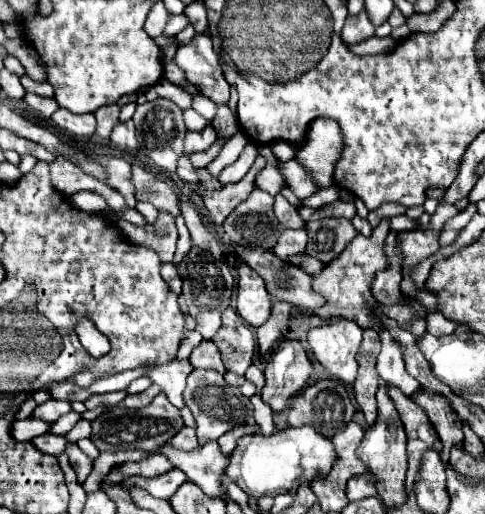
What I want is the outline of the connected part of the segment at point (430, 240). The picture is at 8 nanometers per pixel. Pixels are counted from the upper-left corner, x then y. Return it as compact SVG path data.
M439 203L437 211L433 213L429 225L425 225L423 229L417 229L417 231L407 231L407 233L401 233L401 241L399 241L399 247L401 247L401 253L403 253L403 281L401 281L401 289L407 297L417 297L419 301L423 301L423 305L427 307L427 311L435 311L437 307L437 297L433 293L429 293L427 289L423 291L417 291L413 287L413 281L409 277L411 273L411 267L427 257L431 257L437 249L439 249L439 231L443 227L443 223L457 215L459 211L449 205L449 203Z

